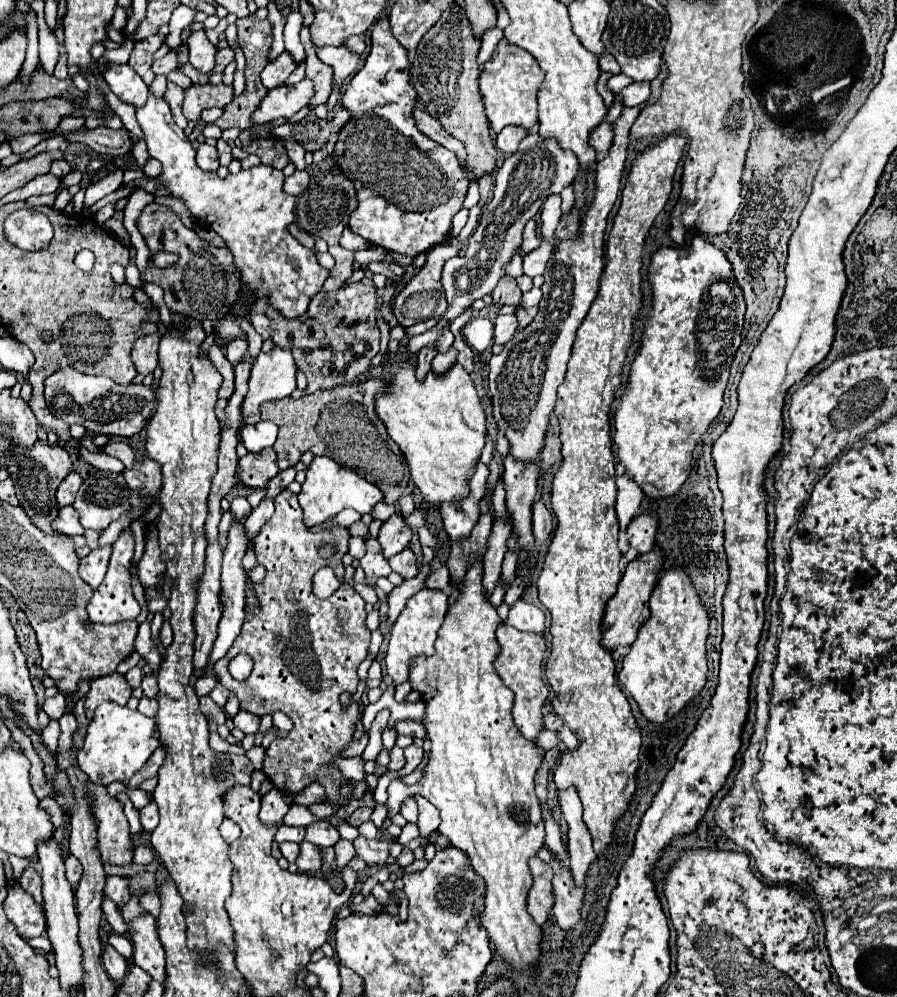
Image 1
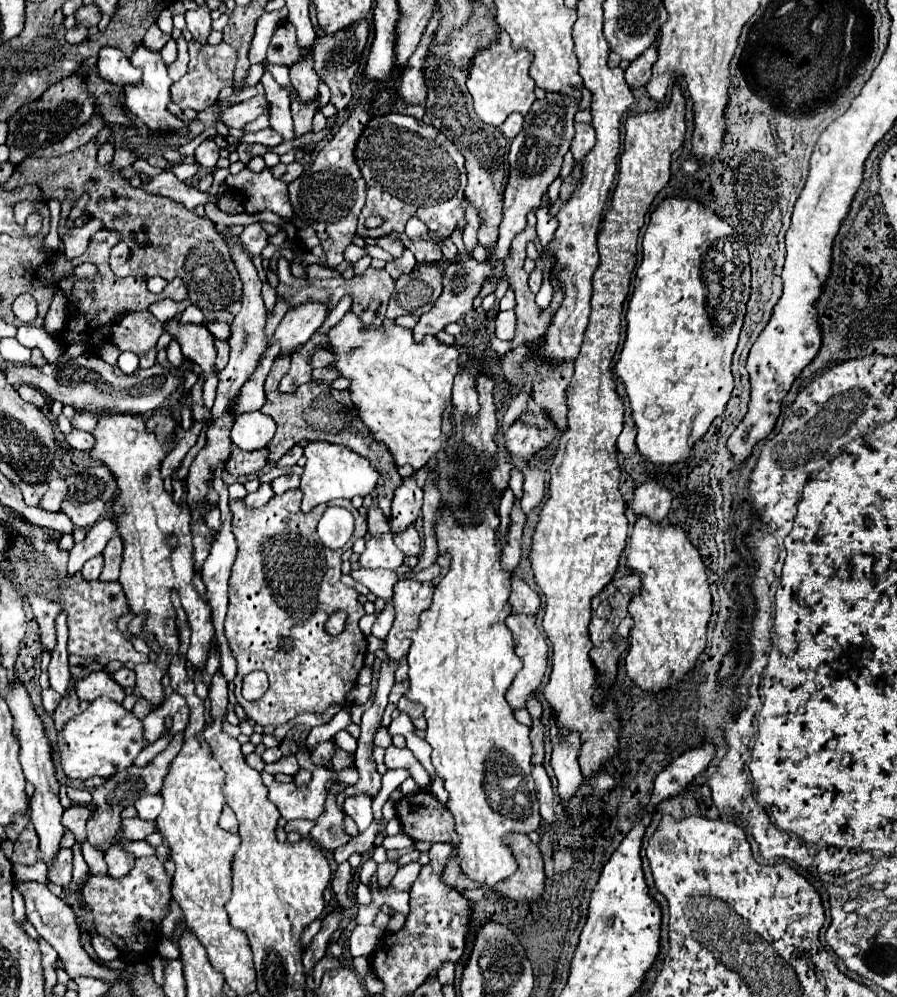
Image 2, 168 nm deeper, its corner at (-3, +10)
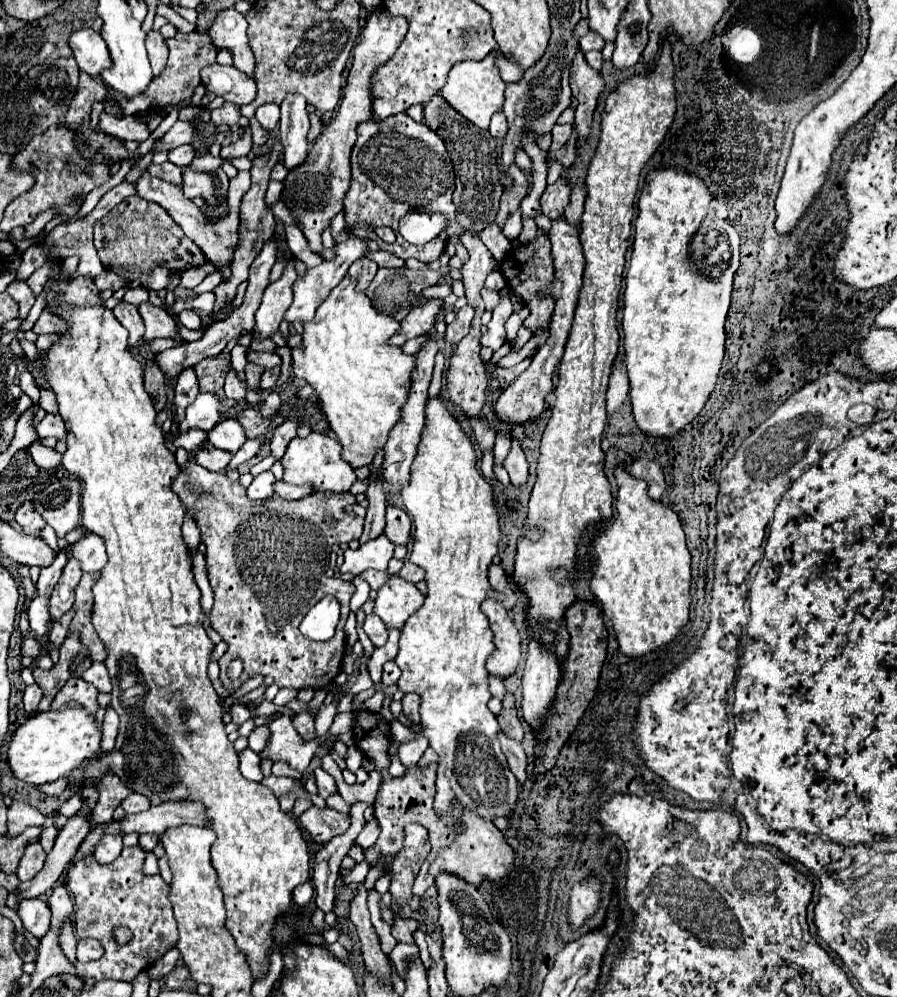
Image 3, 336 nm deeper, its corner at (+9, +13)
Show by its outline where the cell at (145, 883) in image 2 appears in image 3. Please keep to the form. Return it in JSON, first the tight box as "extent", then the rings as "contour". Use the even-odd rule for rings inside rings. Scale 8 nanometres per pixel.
{"extent":[68,847,178,981],"contour":[[[124,847],[120,857],[110,865],[96,863],[88,857],[74,863],[68,871],[68,889],[74,897],[74,931],[78,937],[98,939],[104,947],[104,955],[92,963],[76,963],[76,973],[82,979],[122,979],[132,981],[140,971],[148,969],[178,941],[176,919],[168,899],[168,883],[160,875],[144,873],[144,851],[140,847]],[[116,927],[128,927],[132,939],[126,945],[118,945],[114,939]]]}

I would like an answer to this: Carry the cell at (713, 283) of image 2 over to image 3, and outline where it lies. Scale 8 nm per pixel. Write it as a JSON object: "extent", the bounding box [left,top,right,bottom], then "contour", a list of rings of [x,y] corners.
{"extent":[622,169,740,437],"contour":[[[656,169],[650,173],[638,199],[632,259],[622,295],[622,331],[632,415],[638,429],[650,437],[678,435],[704,409],[718,381],[726,341],[724,321],[738,269],[740,235],[726,219],[716,217],[710,201],[712,195],[704,183],[696,175],[678,169]]]}

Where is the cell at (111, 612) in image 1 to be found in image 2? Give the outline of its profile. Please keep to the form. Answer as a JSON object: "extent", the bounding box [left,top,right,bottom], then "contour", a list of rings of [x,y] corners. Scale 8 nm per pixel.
{"extent":[100,534,122,582],"contour":[[[114,534],[102,552],[102,556],[104,556],[104,568],[100,574],[102,582],[118,580],[118,576],[120,576],[120,550],[122,550],[120,536]]]}

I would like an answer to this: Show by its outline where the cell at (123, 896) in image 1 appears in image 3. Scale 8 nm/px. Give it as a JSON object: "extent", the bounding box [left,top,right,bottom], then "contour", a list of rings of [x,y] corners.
{"extent":[94,835,122,865],"contour":[[[106,835],[96,845],[94,857],[96,857],[98,863],[108,865],[108,863],[112,863],[120,855],[120,851],[122,851],[122,835]]]}

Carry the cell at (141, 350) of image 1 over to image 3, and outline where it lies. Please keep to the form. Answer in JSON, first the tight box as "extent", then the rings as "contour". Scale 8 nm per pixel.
{"extent":[114,303,144,349],"contour":[[[118,303],[114,309],[114,315],[116,319],[128,329],[130,337],[128,337],[128,345],[130,349],[144,337],[144,323],[140,319],[140,313],[138,313],[138,307],[130,305],[130,303]]]}

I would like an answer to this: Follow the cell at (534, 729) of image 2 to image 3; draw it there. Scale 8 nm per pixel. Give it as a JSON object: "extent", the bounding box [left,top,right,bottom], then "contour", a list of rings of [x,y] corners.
{"extent":[498,693,524,741],"contour":[[[508,693],[506,699],[502,701],[504,709],[502,713],[498,715],[500,719],[500,727],[504,731],[504,735],[508,735],[510,739],[516,739],[516,741],[522,741],[524,739],[524,729],[522,729],[522,723],[518,719],[518,713],[516,713],[516,703],[514,703],[514,695]]]}

